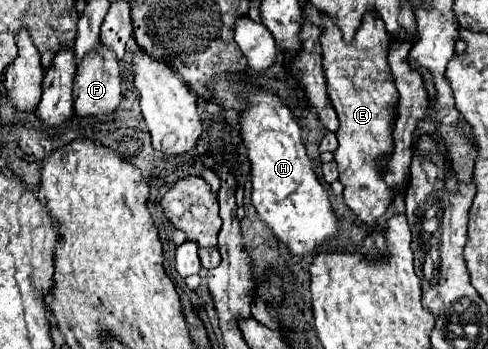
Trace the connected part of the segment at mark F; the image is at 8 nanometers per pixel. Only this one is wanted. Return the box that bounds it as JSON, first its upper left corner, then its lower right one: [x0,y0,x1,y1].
[74,46,120,116]

